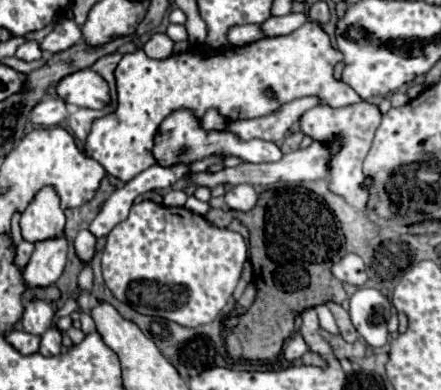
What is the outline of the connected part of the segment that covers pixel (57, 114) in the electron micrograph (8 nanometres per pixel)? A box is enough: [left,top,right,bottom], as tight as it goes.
[30,99,68,127]

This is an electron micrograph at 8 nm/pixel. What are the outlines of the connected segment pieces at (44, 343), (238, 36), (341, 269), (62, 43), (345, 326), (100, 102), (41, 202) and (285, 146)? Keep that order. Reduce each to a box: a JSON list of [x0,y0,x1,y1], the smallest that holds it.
[[40,329,62,355],[228,25,266,47],[332,253,368,287],[40,19,82,53],[326,301,358,343],[56,69,112,109],[20,185,64,243],[280,131,302,153]]

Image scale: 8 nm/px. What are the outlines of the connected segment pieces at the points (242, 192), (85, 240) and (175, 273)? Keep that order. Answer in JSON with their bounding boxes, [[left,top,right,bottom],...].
[[224,183,258,211],[74,231,96,263],[102,201,246,327]]

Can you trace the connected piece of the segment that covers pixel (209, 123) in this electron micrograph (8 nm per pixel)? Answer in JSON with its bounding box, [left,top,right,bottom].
[202,109,228,130]

